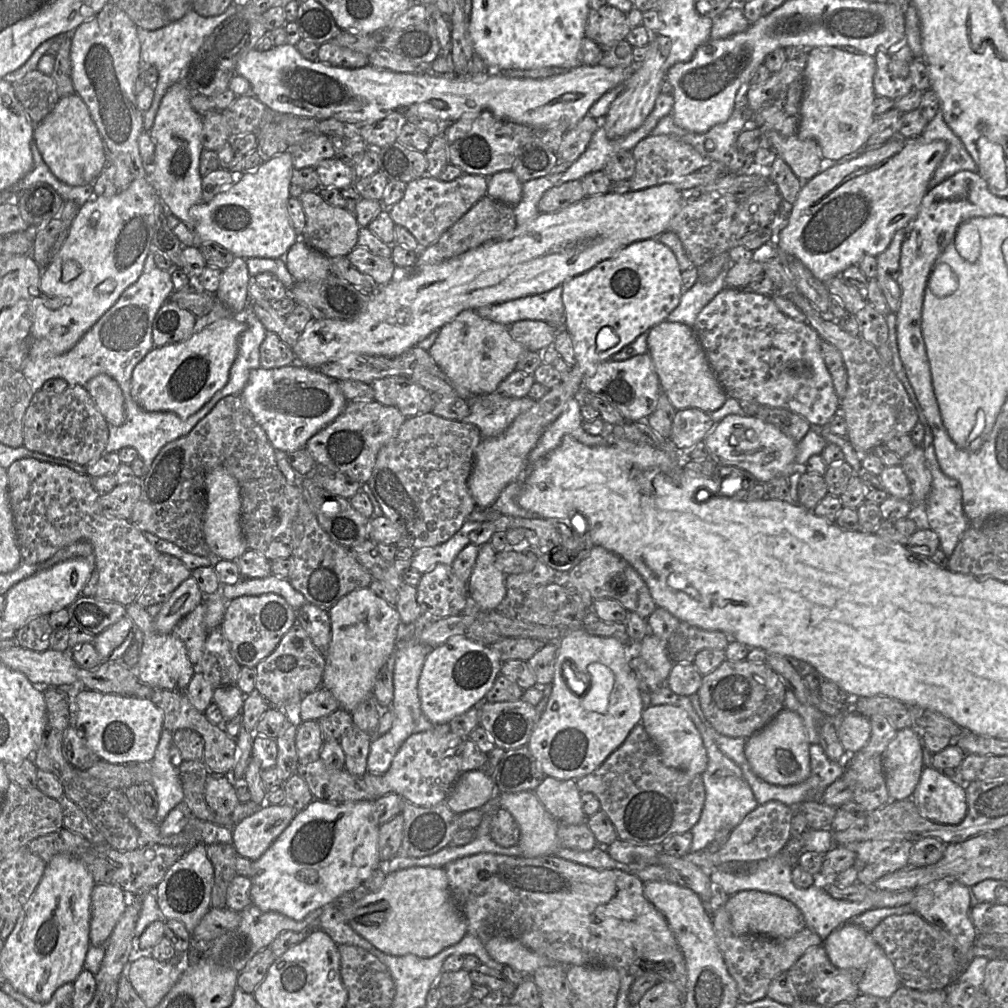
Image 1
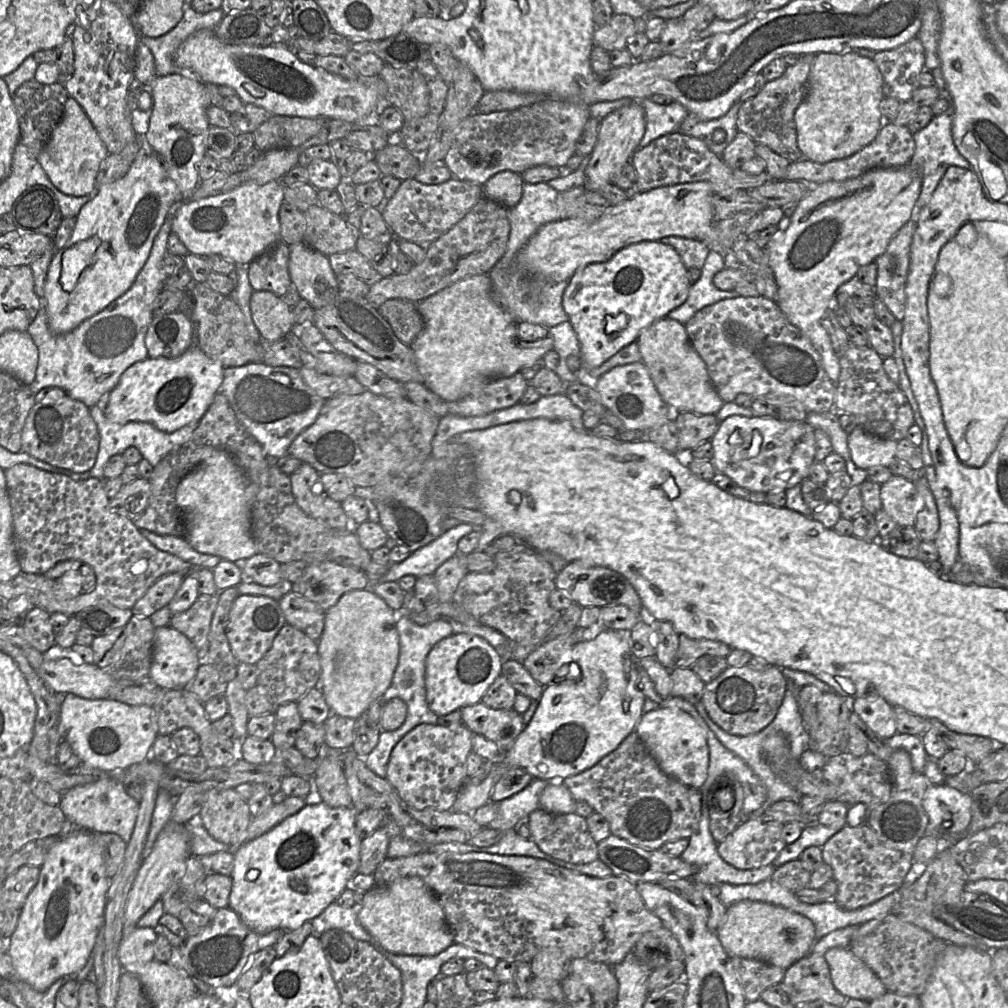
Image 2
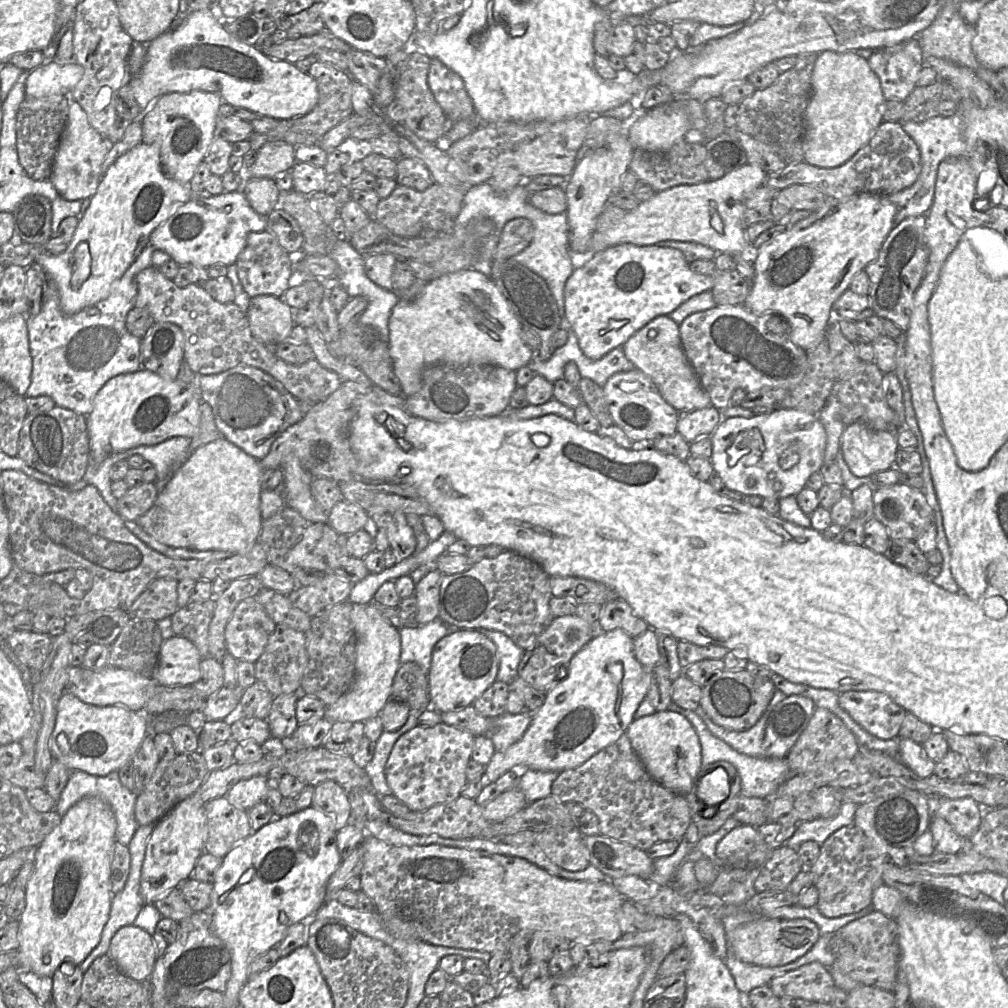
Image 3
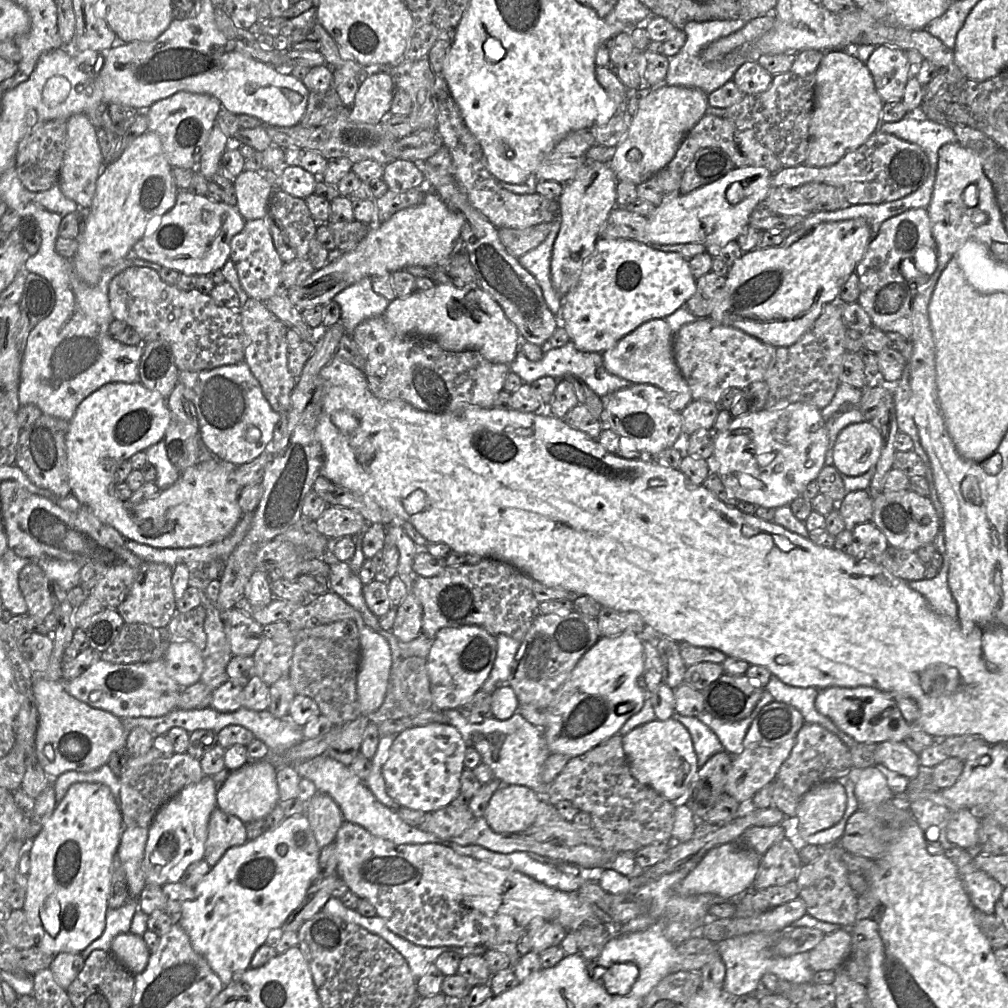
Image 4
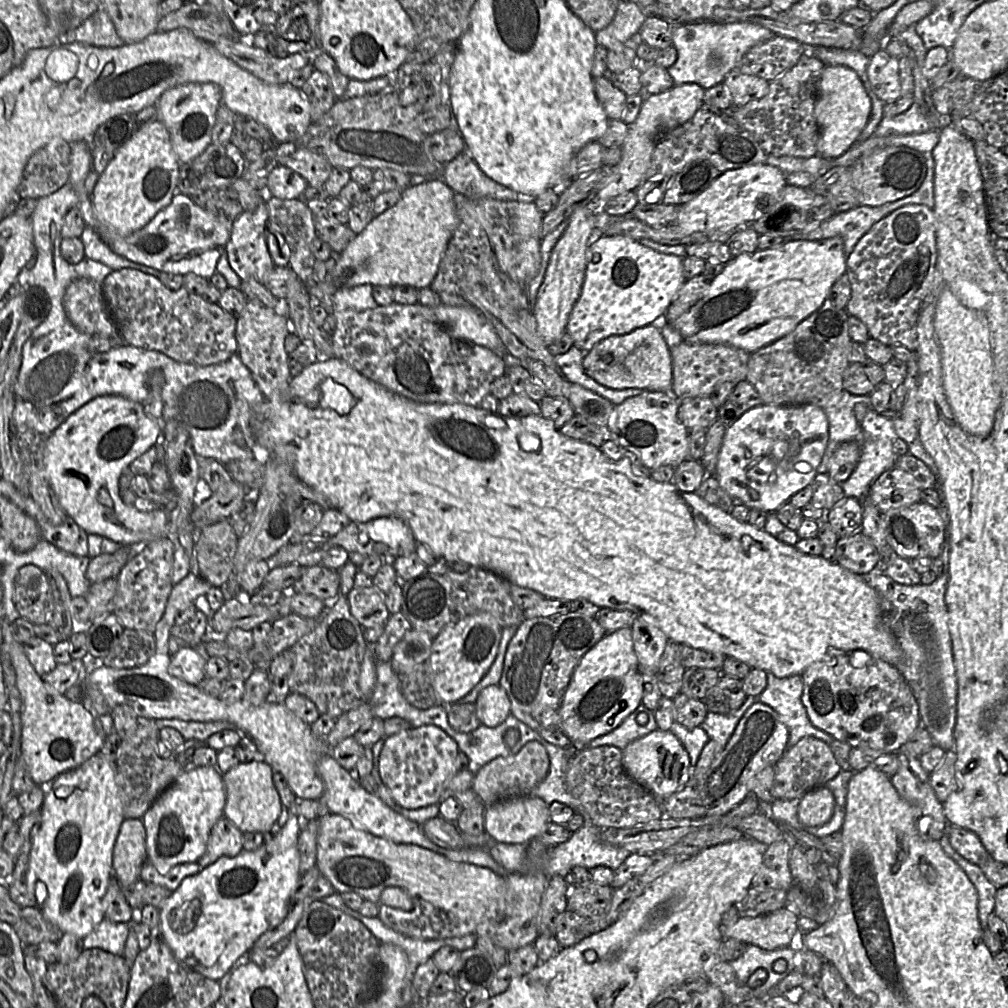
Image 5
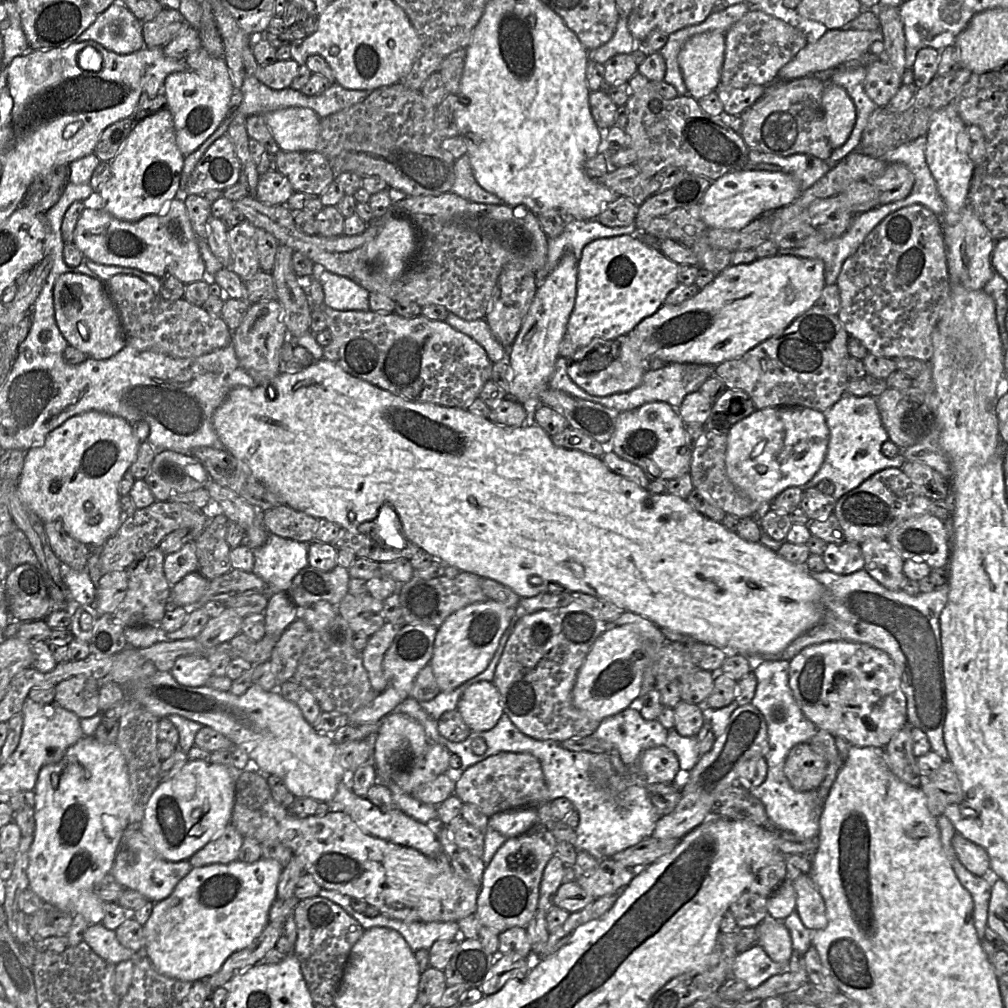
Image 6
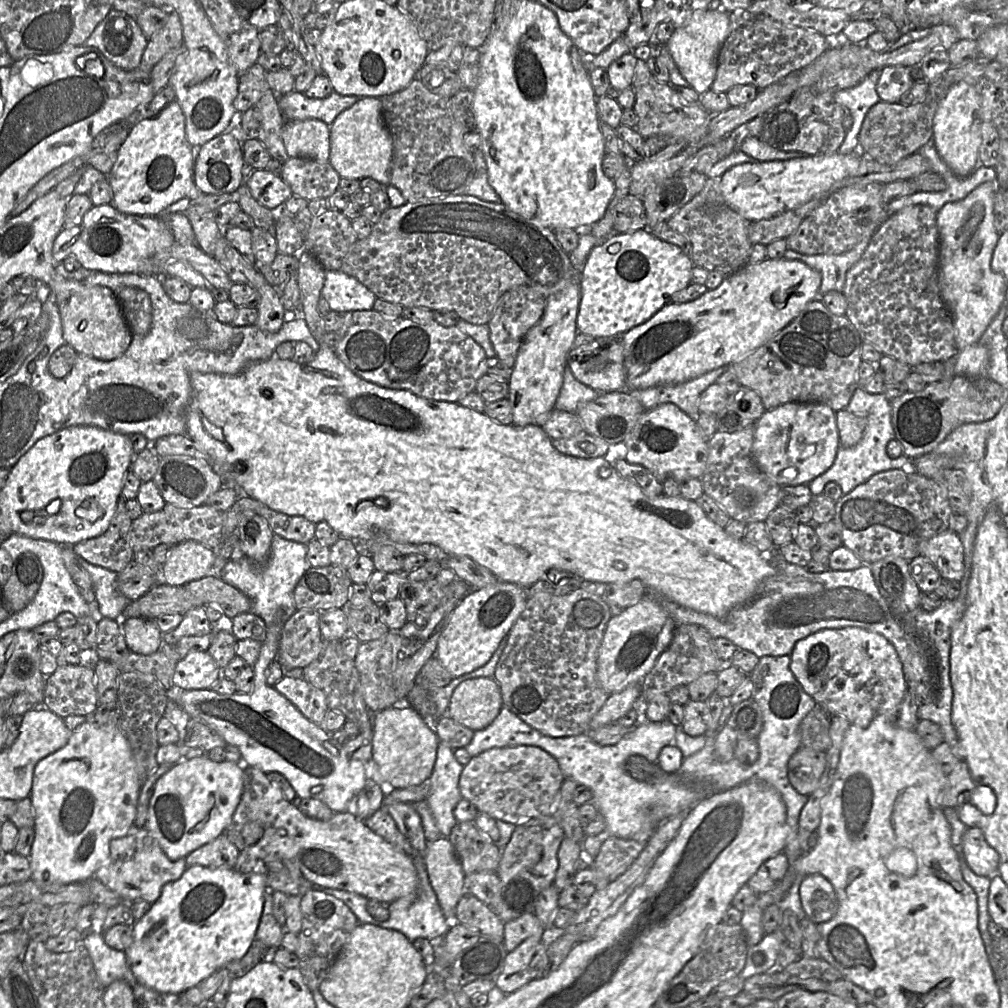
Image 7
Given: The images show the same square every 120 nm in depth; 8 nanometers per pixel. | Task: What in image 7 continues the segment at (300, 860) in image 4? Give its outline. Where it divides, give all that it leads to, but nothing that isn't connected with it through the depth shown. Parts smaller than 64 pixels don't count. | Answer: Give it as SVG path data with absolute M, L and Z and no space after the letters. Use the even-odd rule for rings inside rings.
M263 863L255 871L239 873L233 868L208 868L201 865L188 866L183 875L176 881L166 883L161 895L149 911L133 925L134 939L132 944L124 951L130 968L136 979L143 985L163 993L182 993L189 988L197 986L206 980L216 970L233 960L241 959L255 941L256 931L263 911L264 894L267 890L267 876Z

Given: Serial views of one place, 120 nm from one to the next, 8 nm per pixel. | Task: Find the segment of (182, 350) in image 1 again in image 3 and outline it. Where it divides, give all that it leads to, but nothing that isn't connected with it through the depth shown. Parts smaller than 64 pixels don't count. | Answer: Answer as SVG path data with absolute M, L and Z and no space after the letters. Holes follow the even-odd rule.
M140 369L133 373L119 374L115 377L110 378L95 395L93 399L92 411L86 416L86 426L87 426L88 439L89 439L88 463L90 463L90 465L99 465L107 457L109 457L114 453L118 453L141 445L156 445L171 437L185 436L185 437L193 438L199 432L201 403L202 403L202 398L201 398L199 380L198 380L198 385L182 383L177 380L168 381L146 369Z

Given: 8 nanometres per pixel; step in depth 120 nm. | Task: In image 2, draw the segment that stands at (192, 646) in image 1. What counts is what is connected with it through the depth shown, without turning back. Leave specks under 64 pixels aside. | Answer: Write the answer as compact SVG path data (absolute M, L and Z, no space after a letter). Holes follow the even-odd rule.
M216 594L199 595L187 610L172 615L170 619L169 625L193 643L200 664L208 651L208 634L217 603Z

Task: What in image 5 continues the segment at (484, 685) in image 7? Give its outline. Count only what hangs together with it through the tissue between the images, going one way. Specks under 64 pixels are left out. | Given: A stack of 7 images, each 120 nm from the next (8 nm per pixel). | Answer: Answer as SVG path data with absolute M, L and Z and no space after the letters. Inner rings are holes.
M490 685L480 691L475 701L476 715L482 725L496 727L511 713L506 691L499 685Z

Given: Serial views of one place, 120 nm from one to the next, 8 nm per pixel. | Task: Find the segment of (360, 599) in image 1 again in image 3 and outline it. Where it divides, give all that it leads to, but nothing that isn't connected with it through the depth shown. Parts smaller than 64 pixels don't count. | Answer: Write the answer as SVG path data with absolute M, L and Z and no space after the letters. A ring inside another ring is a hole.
M353 604L350 619L356 635L355 678L351 688L335 703L325 709L325 718L335 722L365 722L367 719L379 715L380 711L391 698L394 676L400 666L400 637L399 629L391 625L381 612L371 604Z

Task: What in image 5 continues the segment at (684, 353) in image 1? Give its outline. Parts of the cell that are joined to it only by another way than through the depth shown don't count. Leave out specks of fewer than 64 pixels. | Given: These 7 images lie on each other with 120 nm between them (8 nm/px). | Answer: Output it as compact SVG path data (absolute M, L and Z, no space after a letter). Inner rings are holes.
M655 325L603 339L585 354L583 367L589 377L607 388L615 390L639 388L644 391L669 393L672 390L672 353L661 329Z

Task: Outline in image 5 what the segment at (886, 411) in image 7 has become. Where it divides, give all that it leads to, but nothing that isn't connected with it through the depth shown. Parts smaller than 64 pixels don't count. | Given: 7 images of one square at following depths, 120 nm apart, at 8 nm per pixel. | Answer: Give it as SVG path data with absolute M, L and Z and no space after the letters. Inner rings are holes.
M841 390L823 408L829 424L829 438L817 473L827 473L829 461L836 448L844 442L854 441L861 449L859 461L850 477L840 483L846 498L862 499L866 496L870 484L884 471L895 466L898 454L893 448L894 441L898 438L893 424L893 419L878 414L872 406L870 395L853 395L846 390ZM863 403L867 412L862 421L858 421L854 414L854 405Z

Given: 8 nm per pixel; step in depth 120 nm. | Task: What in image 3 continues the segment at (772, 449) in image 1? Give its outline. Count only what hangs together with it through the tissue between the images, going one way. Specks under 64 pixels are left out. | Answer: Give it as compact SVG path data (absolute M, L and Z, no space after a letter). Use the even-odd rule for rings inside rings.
M776 409L750 418L739 416L723 418L711 434L711 441L710 460L714 474L717 474L729 489L746 496L781 499L796 496L805 487L808 478L820 470L824 463L826 432L818 415L796 409Z

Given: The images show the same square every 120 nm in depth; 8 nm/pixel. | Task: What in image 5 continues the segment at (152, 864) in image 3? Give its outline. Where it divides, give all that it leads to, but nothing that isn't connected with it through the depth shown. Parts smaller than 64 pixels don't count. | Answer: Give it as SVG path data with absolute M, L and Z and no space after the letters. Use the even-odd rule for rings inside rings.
M212 766L184 768L143 815L147 860L161 873L178 864L196 862L206 851L212 828L224 816L224 774Z

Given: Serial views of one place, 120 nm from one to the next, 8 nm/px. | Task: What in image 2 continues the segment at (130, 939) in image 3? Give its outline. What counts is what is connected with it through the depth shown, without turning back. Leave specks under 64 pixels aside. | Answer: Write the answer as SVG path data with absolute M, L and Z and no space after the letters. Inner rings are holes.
M134 927L123 936L118 958L124 971L136 975L140 968L154 959L154 945L158 932L151 927Z

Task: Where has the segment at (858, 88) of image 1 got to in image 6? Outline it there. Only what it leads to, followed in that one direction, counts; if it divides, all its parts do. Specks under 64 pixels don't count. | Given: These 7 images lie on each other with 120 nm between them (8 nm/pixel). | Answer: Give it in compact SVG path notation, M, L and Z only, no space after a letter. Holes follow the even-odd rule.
M832 82L825 83L822 106L829 143L834 150L849 138L857 119L856 107L846 90Z

